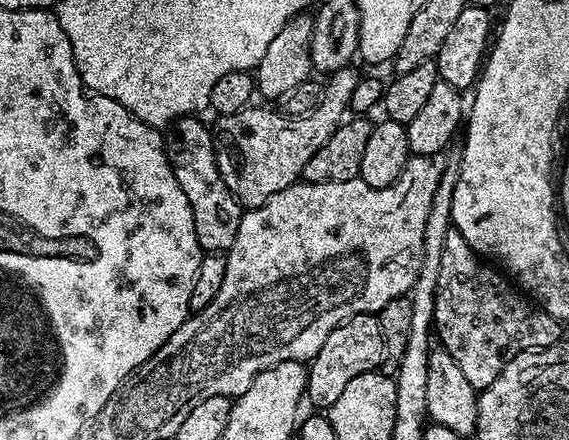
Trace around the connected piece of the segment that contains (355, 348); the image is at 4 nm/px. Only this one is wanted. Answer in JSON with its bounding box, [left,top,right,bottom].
[305,314,386,408]

